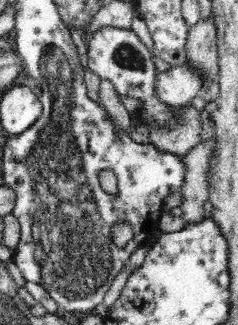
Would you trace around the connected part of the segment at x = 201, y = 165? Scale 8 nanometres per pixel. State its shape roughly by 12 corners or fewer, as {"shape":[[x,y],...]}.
{"shape":[[214,139],[182,157],[186,178],[180,188],[186,225],[207,218],[205,172]]}

